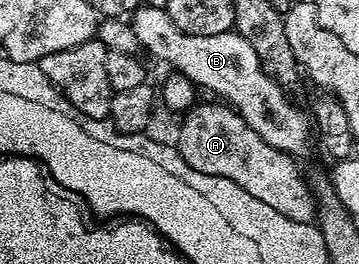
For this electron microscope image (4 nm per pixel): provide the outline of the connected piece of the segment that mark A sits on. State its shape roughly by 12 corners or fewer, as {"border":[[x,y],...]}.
{"border":[[201,101],[176,151],[282,216],[312,222],[301,163],[233,107]]}

